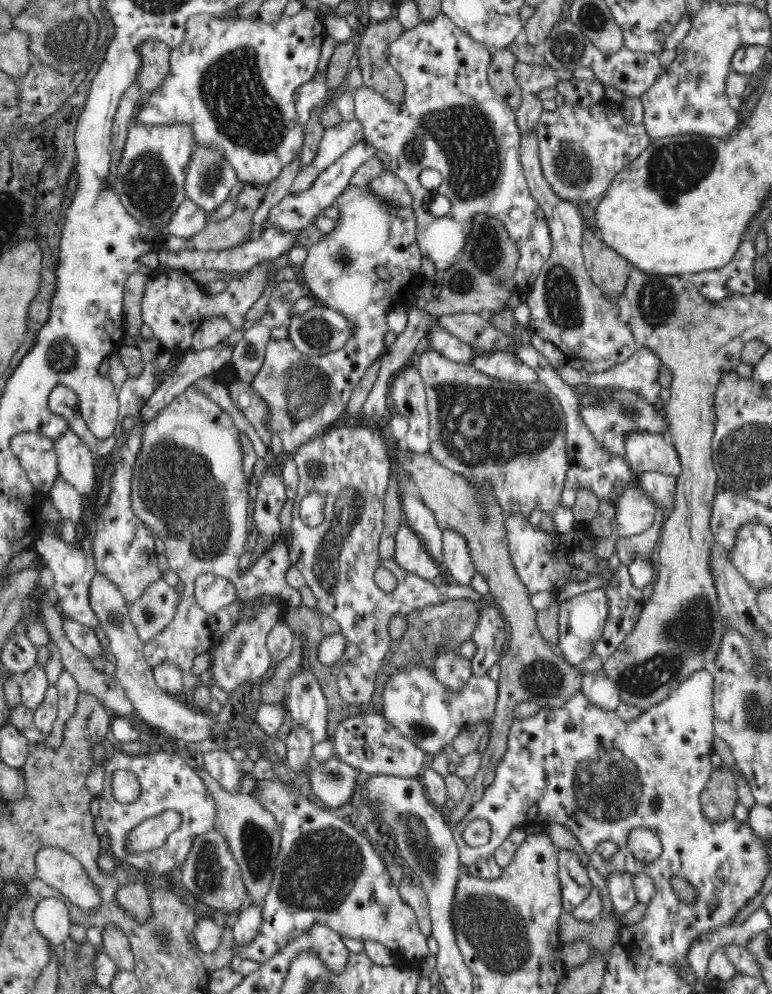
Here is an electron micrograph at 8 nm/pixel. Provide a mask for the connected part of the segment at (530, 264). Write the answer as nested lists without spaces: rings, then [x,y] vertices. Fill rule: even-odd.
[[[441,11],[434,20],[418,22],[412,30],[404,31],[398,40],[390,42],[390,46],[388,46],[388,50],[386,50],[386,60],[388,60],[390,66],[394,67],[394,70],[399,74],[399,77],[405,85],[405,91],[402,94],[403,103],[398,104],[395,102],[389,102],[389,100],[384,99],[384,96],[376,92],[374,89],[363,85],[357,89],[352,89],[355,105],[354,119],[361,124],[361,128],[363,129],[363,139],[377,151],[382,151],[390,157],[389,170],[407,186],[407,190],[409,190],[411,198],[413,198],[410,207],[415,214],[415,241],[419,246],[419,252],[421,252],[421,255],[424,258],[432,260],[436,271],[444,272],[446,268],[450,268],[450,266],[453,266],[455,262],[458,262],[458,259],[463,255],[466,238],[470,236],[470,230],[472,230],[472,218],[477,217],[478,214],[485,214],[485,216],[490,216],[495,218],[495,220],[499,220],[503,225],[503,228],[506,229],[511,240],[516,242],[515,245],[519,248],[519,262],[518,268],[513,277],[513,282],[516,284],[515,290],[522,290],[525,294],[528,294],[528,292],[531,291],[531,287],[534,286],[534,281],[538,276],[539,270],[546,262],[546,259],[550,256],[550,229],[549,226],[547,226],[543,210],[539,208],[537,202],[535,202],[534,197],[531,195],[529,186],[527,185],[527,180],[525,179],[523,166],[521,165],[520,160],[521,136],[519,135],[518,125],[516,124],[516,111],[511,109],[497,92],[494,92],[494,89],[490,86],[490,83],[487,80],[487,70],[492,60],[492,52],[490,52],[490,48],[486,47],[484,43],[480,43],[476,41],[476,39],[470,37],[466,31],[462,31],[462,29],[460,29],[460,27],[458,27],[458,25],[456,25],[448,15],[443,14]],[[426,168],[434,168],[434,170],[438,170],[442,175],[442,183],[434,190],[426,189],[418,180],[420,172],[426,170]],[[438,194],[440,194],[440,196],[446,196],[446,198],[451,202],[450,211],[442,217],[436,217],[428,211],[428,204],[432,202],[433,197],[438,196]]]

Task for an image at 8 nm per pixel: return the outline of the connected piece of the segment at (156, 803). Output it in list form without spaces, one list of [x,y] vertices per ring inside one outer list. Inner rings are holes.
[[[170,749],[164,751],[154,750],[138,755],[128,755],[122,752],[110,751],[108,764],[106,764],[106,777],[104,786],[97,799],[100,801],[99,817],[102,819],[106,828],[106,854],[114,859],[117,866],[124,870],[132,868],[136,870],[134,878],[147,885],[167,884],[174,874],[178,874],[178,868],[184,864],[194,840],[202,834],[213,832],[218,826],[217,804],[211,796],[210,788],[206,786],[201,776],[190,768],[188,764]],[[126,769],[134,772],[140,782],[140,795],[131,804],[120,804],[114,799],[112,793],[112,777],[116,770]],[[174,810],[181,815],[182,823],[177,830],[166,838],[165,846],[160,846],[158,850],[150,853],[139,853],[138,855],[128,855],[124,849],[126,846],[126,835],[143,820]]]

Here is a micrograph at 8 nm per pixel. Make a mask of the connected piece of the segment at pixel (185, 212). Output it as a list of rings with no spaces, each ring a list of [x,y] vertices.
[[[186,197],[172,218],[167,222],[164,230],[172,236],[188,239],[198,234],[208,224],[208,213],[200,208],[193,200]]]

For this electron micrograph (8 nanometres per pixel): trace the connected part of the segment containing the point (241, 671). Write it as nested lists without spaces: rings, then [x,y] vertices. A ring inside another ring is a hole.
[[[270,600],[268,604],[260,602],[258,614],[254,614],[254,618],[238,620],[226,634],[221,636],[218,644],[213,648],[213,663],[210,666],[216,686],[229,693],[242,682],[248,682],[248,680],[254,682],[254,680],[262,680],[266,676],[270,666],[266,635],[276,623],[284,622],[284,614],[286,614],[284,604],[284,601],[281,601],[280,604],[273,604],[273,600]]]

